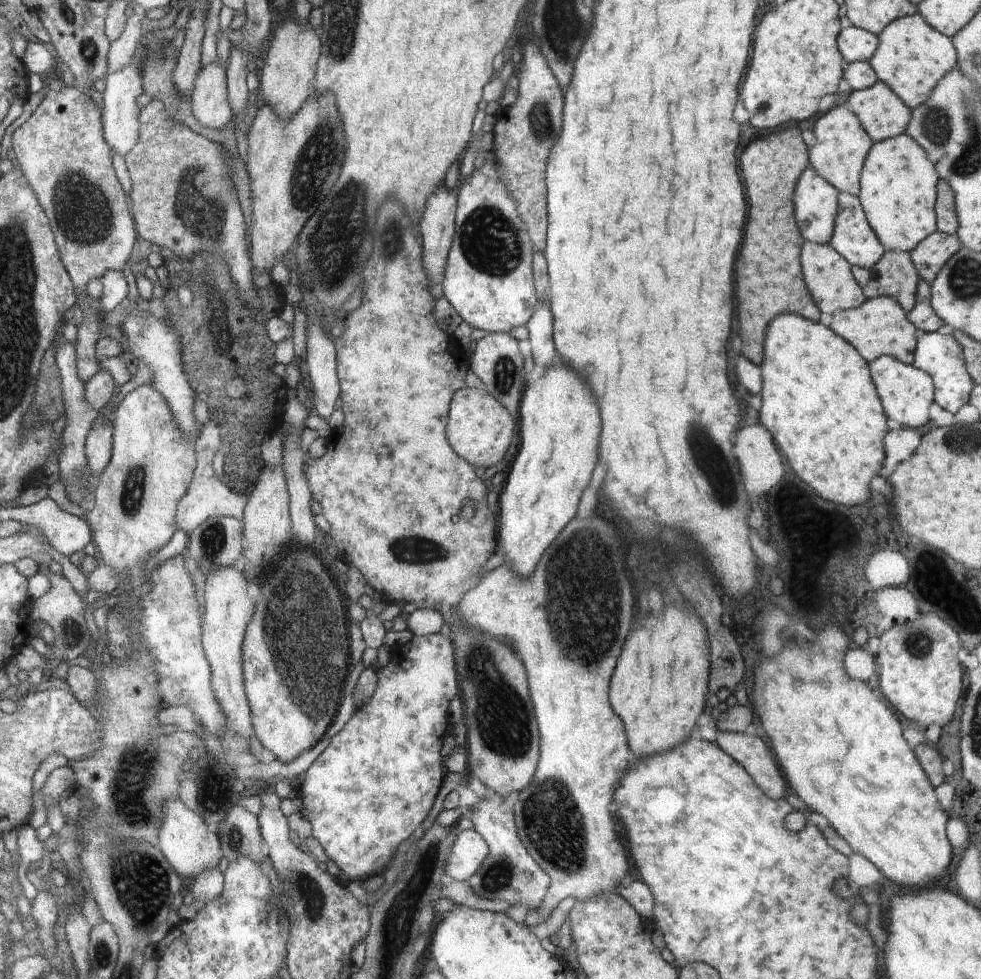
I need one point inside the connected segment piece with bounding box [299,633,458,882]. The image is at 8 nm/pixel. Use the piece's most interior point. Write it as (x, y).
(359, 816)

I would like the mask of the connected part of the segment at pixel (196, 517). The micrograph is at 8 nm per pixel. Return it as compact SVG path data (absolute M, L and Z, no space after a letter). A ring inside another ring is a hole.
M211 415L210 420L201 429L200 436L194 441L195 458L197 461L196 471L190 486L188 486L188 490L186 490L186 494L178 500L178 506L176 506L178 528L183 529L188 535L194 532L202 522L211 517L243 518L247 497L228 488L222 480L215 476L213 470L213 458L218 451L217 446L220 443L220 434L220 428Z

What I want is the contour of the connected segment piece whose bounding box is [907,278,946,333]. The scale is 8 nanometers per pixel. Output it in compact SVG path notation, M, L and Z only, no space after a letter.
M920 278L914 308L907 314L910 322L922 332L931 333L946 330L938 315L934 312L930 302L931 285Z

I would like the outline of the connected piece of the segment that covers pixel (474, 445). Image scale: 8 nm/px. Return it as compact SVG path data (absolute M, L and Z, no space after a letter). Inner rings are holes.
M467 387L453 395L449 406L448 442L461 458L470 458L473 466L488 469L498 464L510 448L515 426L512 414L485 388Z

